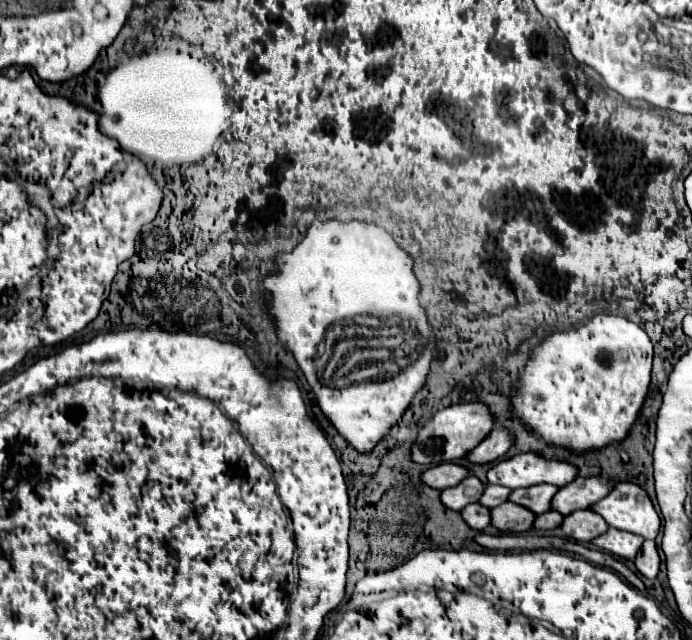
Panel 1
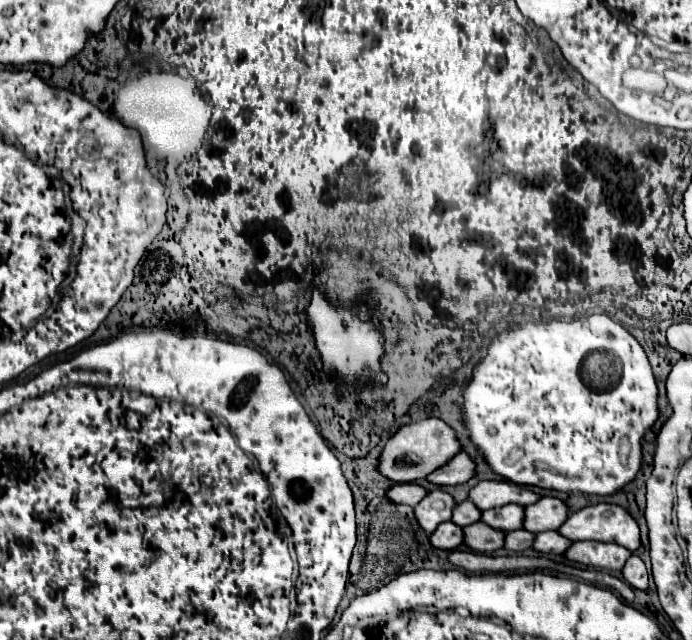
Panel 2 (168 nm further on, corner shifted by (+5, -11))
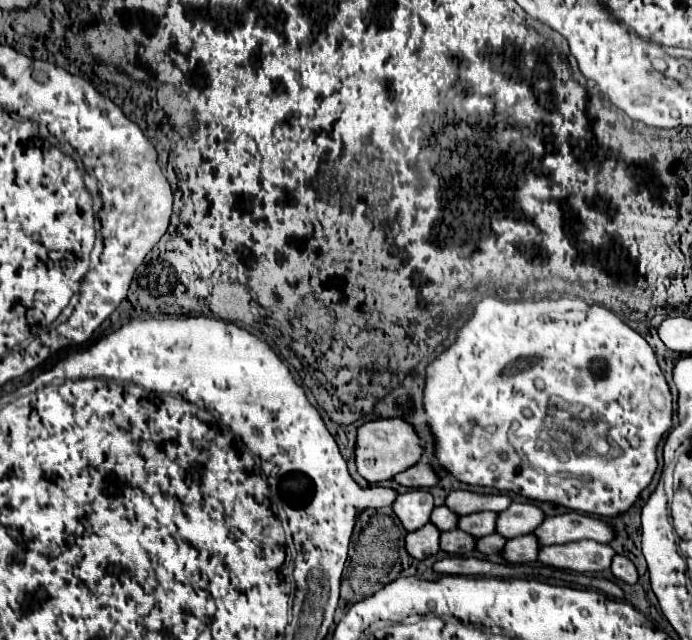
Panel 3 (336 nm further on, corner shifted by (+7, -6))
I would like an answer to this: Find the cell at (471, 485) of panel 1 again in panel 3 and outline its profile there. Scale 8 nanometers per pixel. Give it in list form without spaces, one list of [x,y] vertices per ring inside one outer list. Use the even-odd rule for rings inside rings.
[[[412,489],[404,495],[398,495],[394,501],[394,513],[400,517],[406,531],[416,531],[430,521],[434,509],[434,497],[430,491]]]

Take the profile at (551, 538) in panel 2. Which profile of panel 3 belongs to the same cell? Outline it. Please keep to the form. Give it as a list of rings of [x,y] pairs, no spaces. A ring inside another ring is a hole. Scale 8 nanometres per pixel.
[[[520,535],[516,539],[510,539],[504,547],[504,557],[508,563],[534,563],[538,559],[540,543],[536,535]]]

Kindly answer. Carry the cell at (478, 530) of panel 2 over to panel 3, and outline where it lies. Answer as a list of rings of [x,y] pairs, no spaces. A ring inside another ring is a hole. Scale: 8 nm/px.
[[[456,527],[440,535],[440,549],[450,555],[470,555],[476,551],[476,541],[478,539],[472,539],[472,535],[464,535],[464,531]]]

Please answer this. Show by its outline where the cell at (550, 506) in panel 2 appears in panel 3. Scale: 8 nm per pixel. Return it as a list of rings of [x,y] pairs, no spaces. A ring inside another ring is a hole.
[[[512,503],[498,515],[496,531],[506,539],[532,533],[544,519],[544,511],[534,503]]]

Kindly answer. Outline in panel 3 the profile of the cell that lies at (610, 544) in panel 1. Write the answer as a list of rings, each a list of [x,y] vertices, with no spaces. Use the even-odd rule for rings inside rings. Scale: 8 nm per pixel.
[[[576,541],[564,545],[548,545],[540,549],[538,561],[556,569],[572,569],[578,573],[594,573],[610,567],[616,551],[596,541]]]

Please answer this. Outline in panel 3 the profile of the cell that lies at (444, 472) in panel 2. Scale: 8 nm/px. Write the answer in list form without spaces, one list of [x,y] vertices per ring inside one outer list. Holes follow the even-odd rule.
[[[420,461],[414,467],[398,473],[394,479],[404,487],[416,487],[416,489],[428,489],[428,487],[438,485],[438,481],[440,481],[436,469],[424,461]]]

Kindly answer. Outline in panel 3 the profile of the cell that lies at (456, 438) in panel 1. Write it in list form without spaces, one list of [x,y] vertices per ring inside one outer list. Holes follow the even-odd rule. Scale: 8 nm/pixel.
[[[378,419],[364,423],[358,429],[358,443],[356,443],[356,467],[358,473],[368,483],[380,483],[386,479],[394,479],[400,471],[416,465],[424,455],[424,441],[418,437],[412,423],[404,419]]]

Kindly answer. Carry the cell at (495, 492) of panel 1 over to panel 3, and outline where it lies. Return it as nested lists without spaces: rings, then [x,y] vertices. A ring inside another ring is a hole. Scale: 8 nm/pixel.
[[[446,505],[434,507],[432,517],[430,517],[430,521],[432,521],[436,527],[440,527],[440,531],[450,531],[450,529],[454,529],[454,527],[456,527],[456,519],[458,519],[458,515],[456,515],[454,511],[448,511]]]

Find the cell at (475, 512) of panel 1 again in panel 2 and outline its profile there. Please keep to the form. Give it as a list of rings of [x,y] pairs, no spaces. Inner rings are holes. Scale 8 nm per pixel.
[[[442,522],[432,534],[430,544],[438,550],[454,550],[462,546],[462,530],[452,522]]]

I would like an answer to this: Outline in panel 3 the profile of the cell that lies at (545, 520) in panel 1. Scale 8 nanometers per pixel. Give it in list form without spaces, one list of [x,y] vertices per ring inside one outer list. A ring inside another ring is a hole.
[[[492,533],[492,535],[486,535],[484,539],[480,539],[480,541],[478,541],[478,551],[486,553],[486,555],[502,553],[502,549],[504,549],[504,543],[506,543],[506,539],[500,539],[500,535]]]

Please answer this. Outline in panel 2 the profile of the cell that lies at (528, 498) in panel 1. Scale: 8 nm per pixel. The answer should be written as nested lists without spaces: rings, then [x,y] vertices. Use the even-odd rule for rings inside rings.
[[[508,504],[502,508],[494,508],[494,510],[484,510],[480,516],[480,522],[488,524],[494,530],[500,532],[510,532],[510,530],[518,530],[518,524],[522,522],[522,506],[518,504]]]

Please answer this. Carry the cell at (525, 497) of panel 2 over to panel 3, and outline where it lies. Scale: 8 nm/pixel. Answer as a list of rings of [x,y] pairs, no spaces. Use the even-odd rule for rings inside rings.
[[[452,491],[446,497],[448,507],[458,515],[468,515],[476,511],[504,511],[510,507],[512,497],[506,493],[476,493],[476,491]]]

